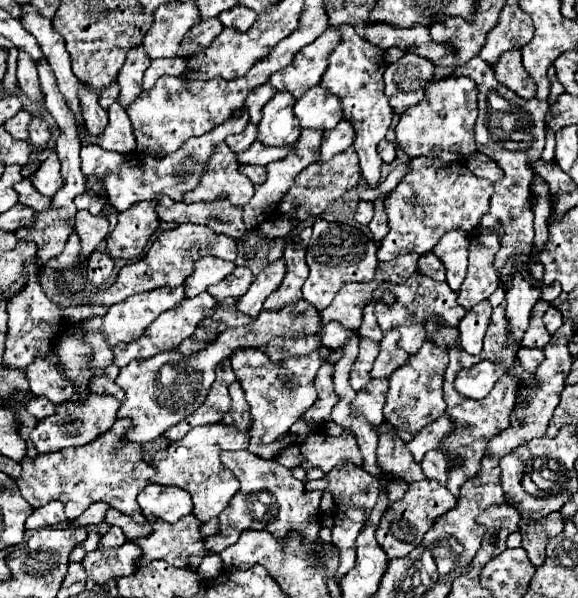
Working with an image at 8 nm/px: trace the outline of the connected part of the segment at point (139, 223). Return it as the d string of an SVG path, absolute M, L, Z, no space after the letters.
M145 200L117 216L117 226L107 238L107 254L111 258L135 258L143 252L149 238L159 228L155 204L155 200Z

